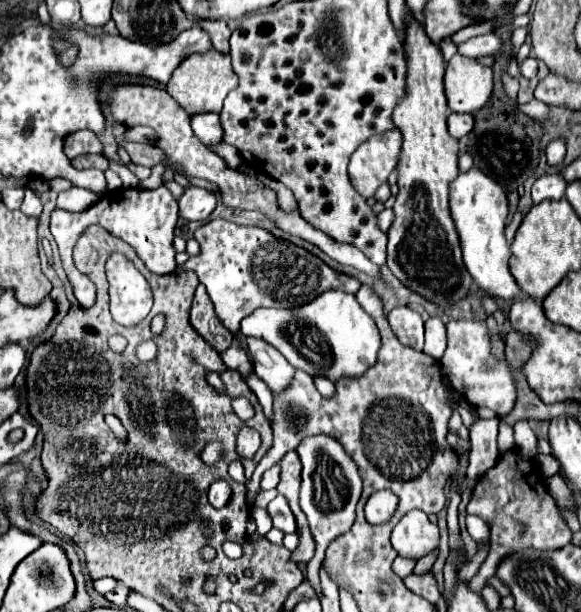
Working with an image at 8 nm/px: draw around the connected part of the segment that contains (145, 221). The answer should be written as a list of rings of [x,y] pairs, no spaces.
[[[166,187],[158,189],[116,189],[106,191],[100,201],[96,201],[92,207],[88,207],[82,213],[68,213],[62,209],[54,209],[50,217],[50,231],[58,243],[64,271],[68,275],[68,281],[72,285],[74,297],[82,307],[92,307],[96,301],[96,287],[94,283],[76,269],[72,261],[72,249],[78,241],[78,237],[84,233],[90,225],[100,225],[112,235],[120,237],[122,241],[130,243],[138,257],[144,261],[146,269],[152,273],[172,273],[176,269],[176,249],[174,249],[174,231],[178,223],[178,203],[172,197],[172,193]]]

